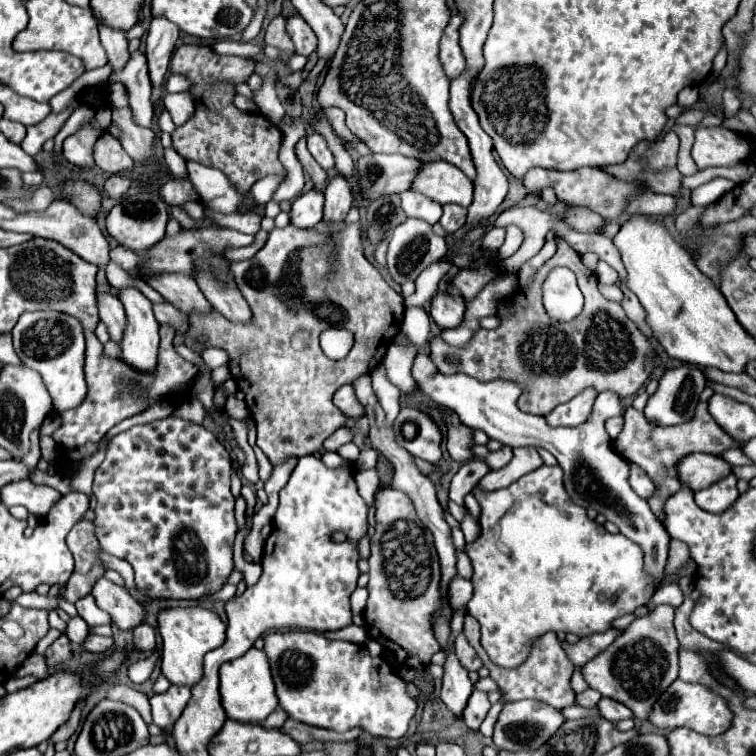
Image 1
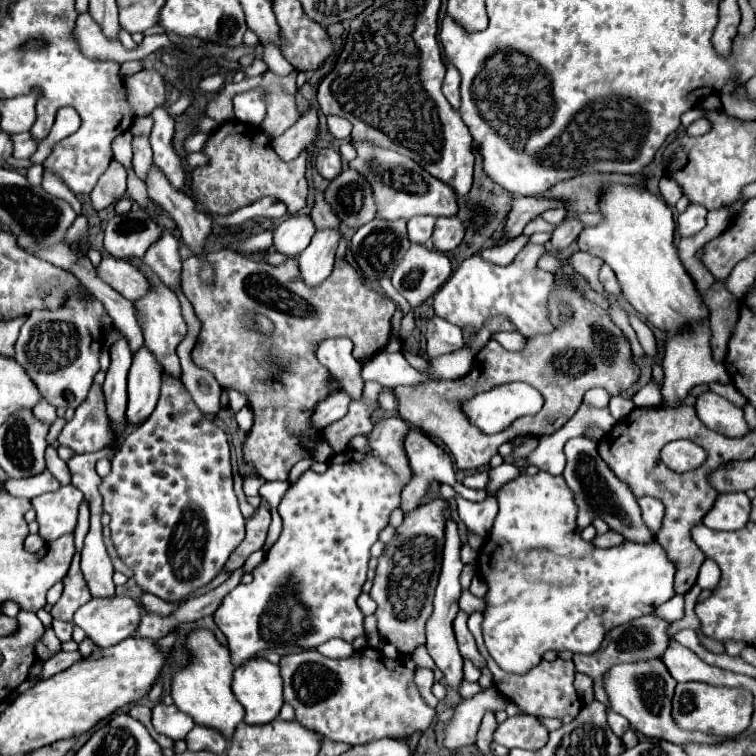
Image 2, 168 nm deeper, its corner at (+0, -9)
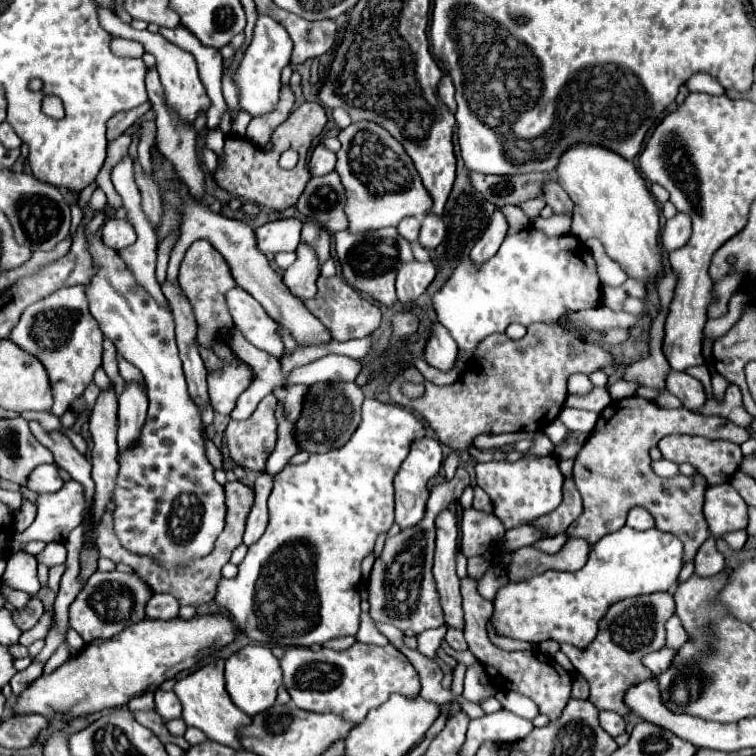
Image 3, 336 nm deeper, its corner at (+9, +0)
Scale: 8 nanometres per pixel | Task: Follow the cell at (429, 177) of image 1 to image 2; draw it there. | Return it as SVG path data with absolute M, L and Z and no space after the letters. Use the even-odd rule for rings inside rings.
M352 142L358 156L348 162L348 168L364 176L372 186L376 212L382 220L410 220L414 216L454 216L458 210L456 194L444 182L432 178L424 168L420 168L412 158L398 154L396 150L380 148L372 142Z

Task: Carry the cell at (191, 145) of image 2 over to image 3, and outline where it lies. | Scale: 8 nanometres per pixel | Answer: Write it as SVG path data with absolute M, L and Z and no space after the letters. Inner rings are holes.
M217 127L217 129L209 129L205 135L205 145L215 151L215 155L221 155L223 151L223 143L225 143L225 133Z

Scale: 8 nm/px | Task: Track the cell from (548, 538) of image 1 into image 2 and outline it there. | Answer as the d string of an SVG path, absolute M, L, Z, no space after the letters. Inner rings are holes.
M538 472L536 476L518 476L510 482L506 482L498 492L496 492L496 500L498 500L498 516L494 520L494 528L490 532L490 538L486 540L484 548L478 552L478 570L484 576L486 584L488 584L488 594L486 594L486 610L484 610L484 642L486 648L490 652L490 656L498 662L498 666L506 672L514 672L514 674L524 674L528 672L532 666L536 666L542 660L542 654L548 650L554 652L562 652L562 650L570 650L574 654L592 654L600 648L604 636L608 630L612 630L614 626L620 626L622 622L630 622L632 618L640 618L644 614L652 614L660 604L664 604L666 600L670 600L676 592L674 592L674 574L676 574L676 564L668 558L666 550L658 544L658 540L652 542L630 542L624 540L618 546L612 548L594 548L592 542L584 542L580 538L580 534L576 532L576 512L578 506L574 502L572 490L568 488L566 480L562 476L552 476L548 472Z

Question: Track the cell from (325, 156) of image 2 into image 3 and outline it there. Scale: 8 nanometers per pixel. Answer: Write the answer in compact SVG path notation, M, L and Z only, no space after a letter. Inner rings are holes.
M319 143L309 161L311 175L325 175L325 173L331 173L333 169L335 169L335 153L323 147L323 143Z

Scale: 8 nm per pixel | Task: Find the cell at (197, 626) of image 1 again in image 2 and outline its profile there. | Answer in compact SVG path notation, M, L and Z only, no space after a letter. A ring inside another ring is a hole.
M194 630L188 638L188 646L192 648L192 662L186 668L180 668L172 680L172 698L174 704L192 716L192 720L200 726L218 730L226 740L232 738L236 726L244 720L244 708L232 694L232 672L234 664L228 648L220 646L210 630Z

